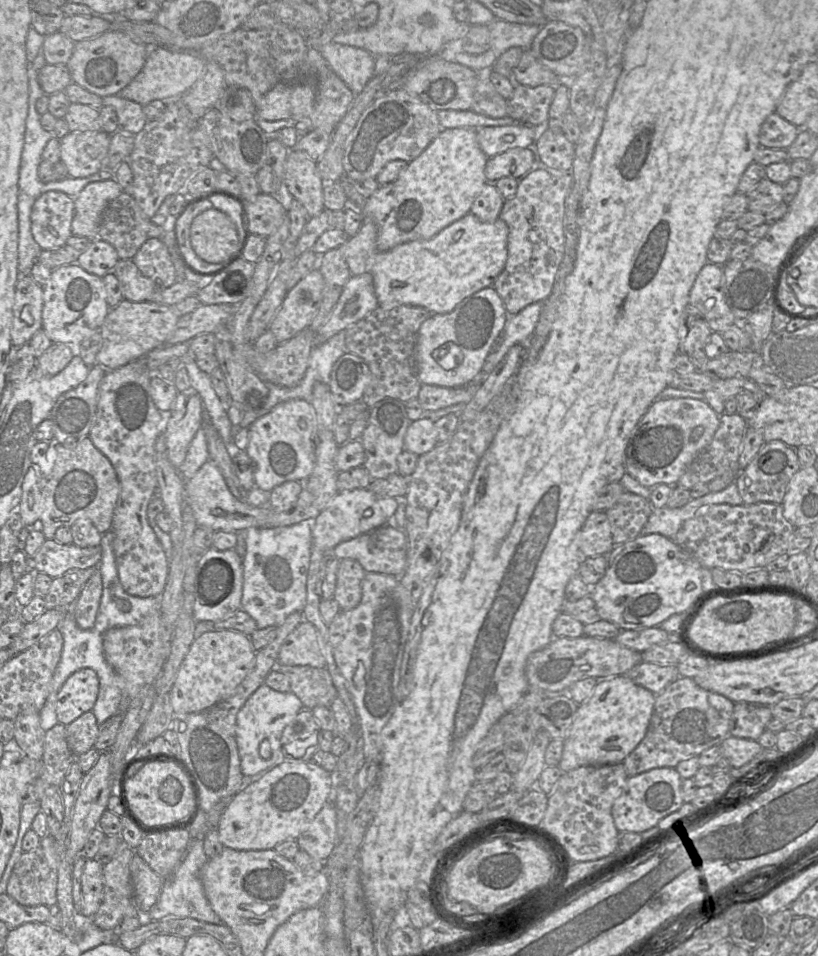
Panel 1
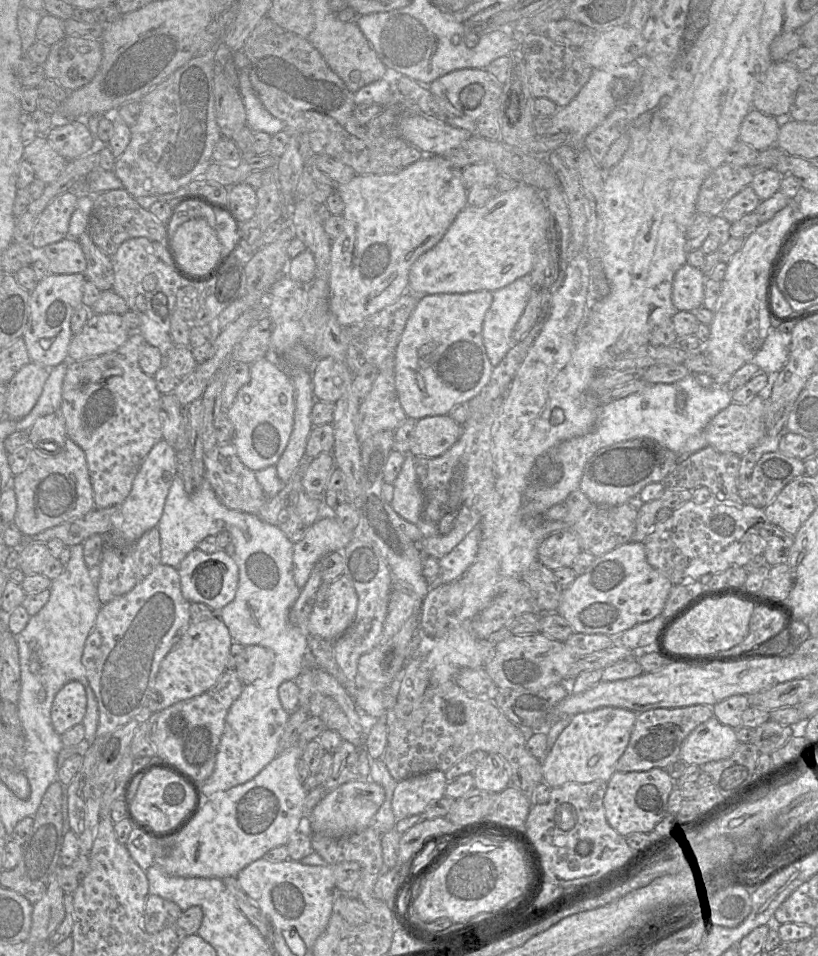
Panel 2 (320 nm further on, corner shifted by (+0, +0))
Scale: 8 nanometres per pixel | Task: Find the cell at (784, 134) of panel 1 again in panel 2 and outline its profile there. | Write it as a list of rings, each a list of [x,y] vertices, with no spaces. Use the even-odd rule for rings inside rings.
[[[752,108],[745,116],[739,129],[739,140],[758,152],[776,144],[780,123],[773,116]]]

